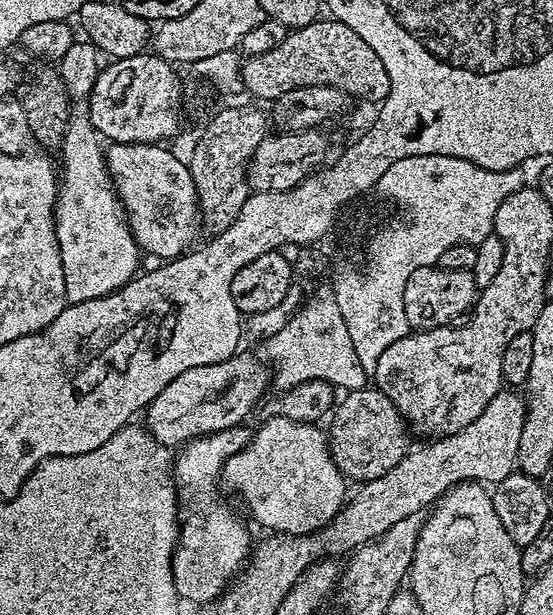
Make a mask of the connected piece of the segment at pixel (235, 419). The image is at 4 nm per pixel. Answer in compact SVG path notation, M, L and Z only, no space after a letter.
M242 357L180 372L180 376L168 383L144 411L144 425L150 435L162 446L178 448L191 438L230 432L233 426L240 425L261 400L266 382L268 386L267 367L265 370L256 359Z

